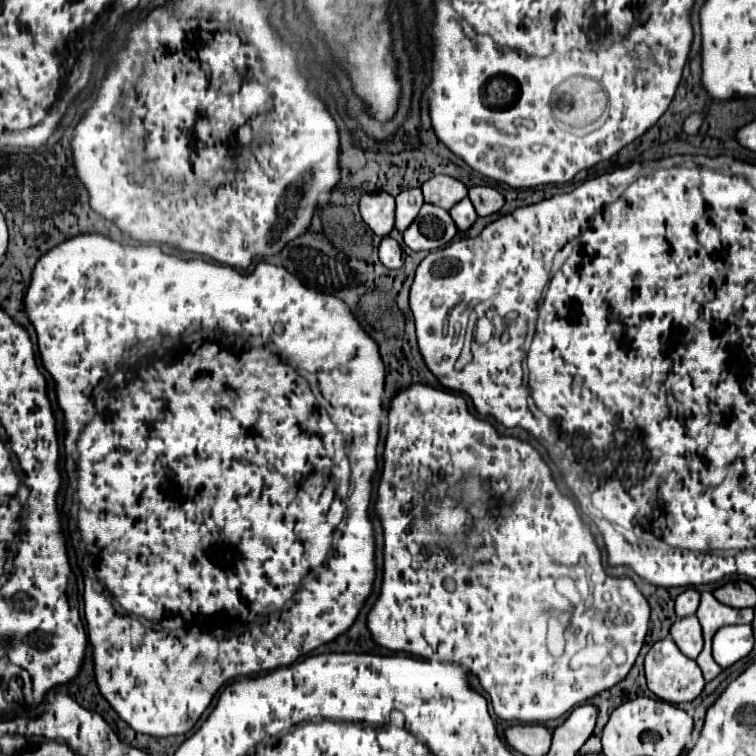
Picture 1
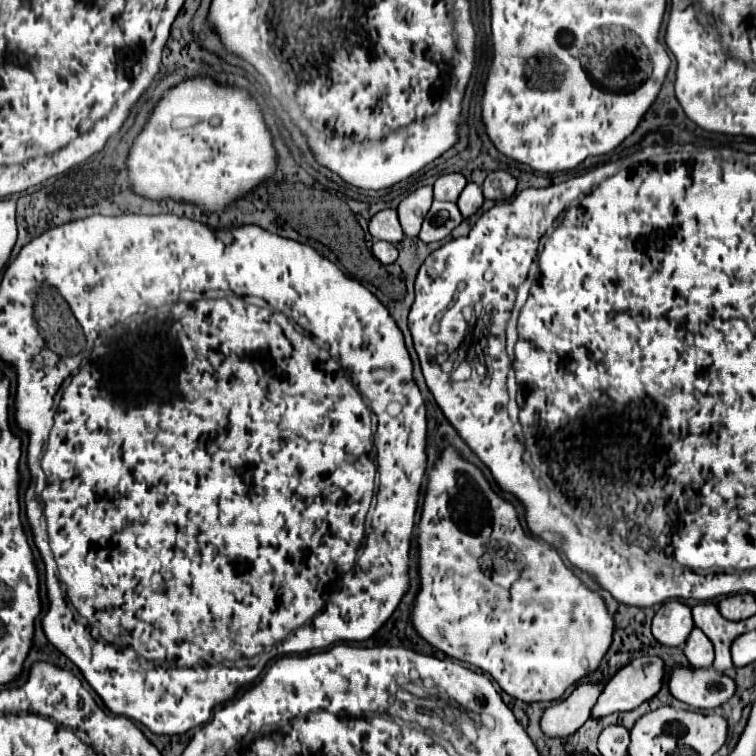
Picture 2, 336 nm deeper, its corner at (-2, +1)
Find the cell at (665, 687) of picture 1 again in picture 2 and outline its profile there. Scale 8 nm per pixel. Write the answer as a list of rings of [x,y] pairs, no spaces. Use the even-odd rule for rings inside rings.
[[[676,667],[672,669],[668,685],[678,701],[696,709],[716,709],[736,693],[734,679],[716,673],[712,667],[698,671]]]

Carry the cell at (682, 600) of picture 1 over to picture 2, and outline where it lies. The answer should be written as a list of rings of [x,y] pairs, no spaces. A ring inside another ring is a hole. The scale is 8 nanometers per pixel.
[[[680,601],[664,603],[652,619],[652,635],[658,643],[668,647],[682,647],[694,629],[690,607]]]

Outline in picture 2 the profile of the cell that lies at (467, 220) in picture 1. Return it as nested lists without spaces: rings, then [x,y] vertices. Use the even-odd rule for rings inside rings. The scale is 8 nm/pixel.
[[[468,183],[464,187],[464,193],[460,195],[458,199],[458,207],[460,207],[460,213],[464,217],[470,217],[474,215],[484,203],[484,195],[482,195],[482,189],[476,185],[476,183]]]

